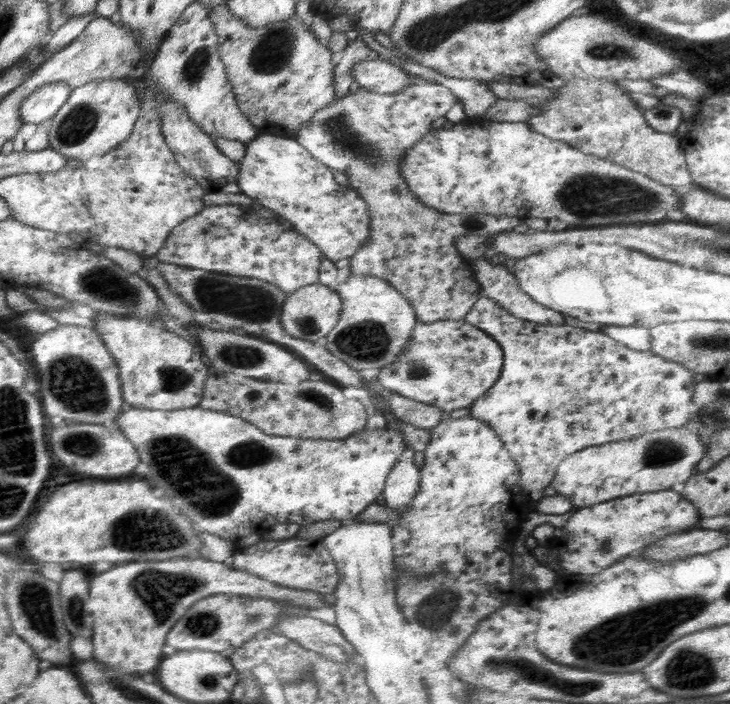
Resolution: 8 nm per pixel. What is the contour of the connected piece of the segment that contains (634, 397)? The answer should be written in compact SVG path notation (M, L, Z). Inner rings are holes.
M482 294L478 297L477 301L463 320L483 330L483 332L498 342L498 345L502 348L504 360L500 376L494 383L494 386L479 399L476 399L467 411L472 418L487 422L497 431L498 438L500 438L500 441L508 449L514 464L518 467L520 484L524 490L524 494L528 496L528 502L532 504L532 510L535 510L537 502L546 496L542 493L542 490L552 482L557 466L571 454L592 446L606 445L607 443L640 437L642 434L654 432L655 430L680 428L696 418L696 406L693 402L693 387L694 383L696 383L693 381L694 372L691 372L685 366L656 356L652 352L630 350L630 348L615 342L613 338L602 334L600 331L588 331L580 327L572 327L565 323L562 325L543 325L527 321L526 319L516 318L513 314L502 310L494 302L493 298L488 298Z

